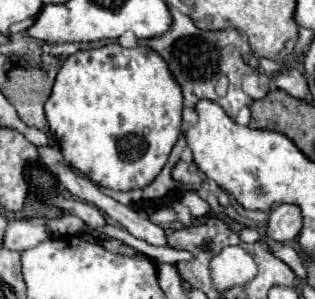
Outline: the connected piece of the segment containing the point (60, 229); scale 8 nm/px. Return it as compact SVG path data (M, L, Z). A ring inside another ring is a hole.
M62 215L62 217L56 217L56 219L48 219L46 227L50 227L52 231L56 231L60 235L64 235L64 233L76 235L76 233L86 229L86 223L78 217L74 217L74 215Z

